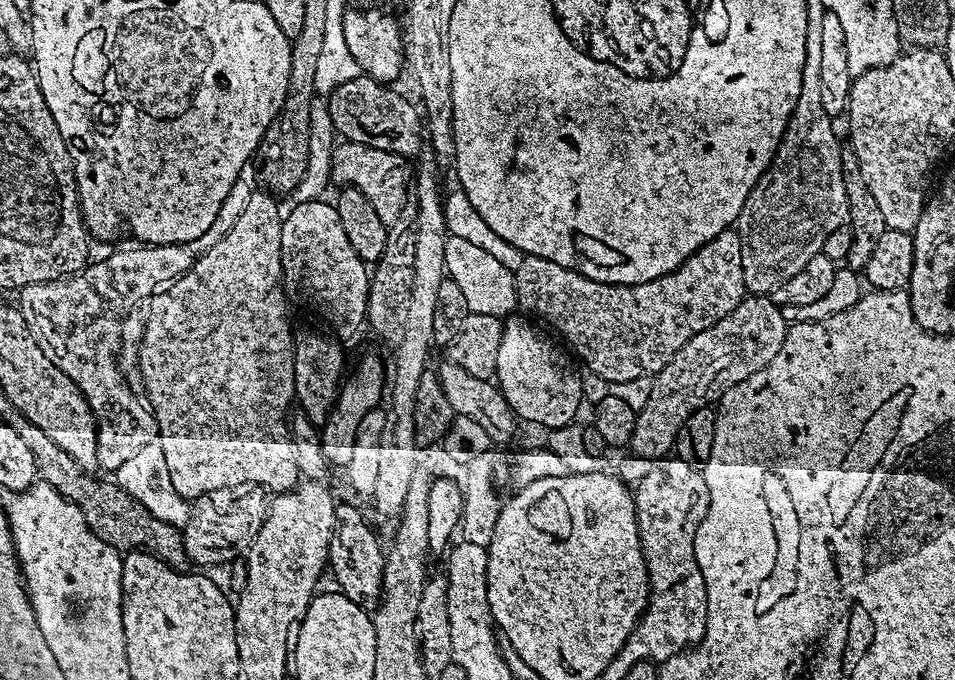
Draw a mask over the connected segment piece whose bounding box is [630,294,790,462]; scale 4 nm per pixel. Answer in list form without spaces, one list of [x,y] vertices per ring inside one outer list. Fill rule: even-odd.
[[[748,294],[742,302],[738,302],[738,306],[734,306],[734,310],[730,310],[730,314],[726,314],[726,318],[722,318],[722,322],[714,322],[714,326],[702,330],[702,334],[694,334],[694,338],[690,338],[690,342],[686,342],[686,346],[682,346],[682,350],[678,350],[678,354],[674,354],[670,362],[666,362],[663,370],[651,377],[650,398],[638,411],[636,432],[632,436],[630,451],[636,456],[645,456],[645,461],[648,462],[667,457],[675,449],[678,430],[684,425],[686,418],[690,418],[694,410],[707,408],[713,402],[719,401],[726,390],[764,368],[780,349],[789,327],[781,305],[774,303],[767,295]]]

